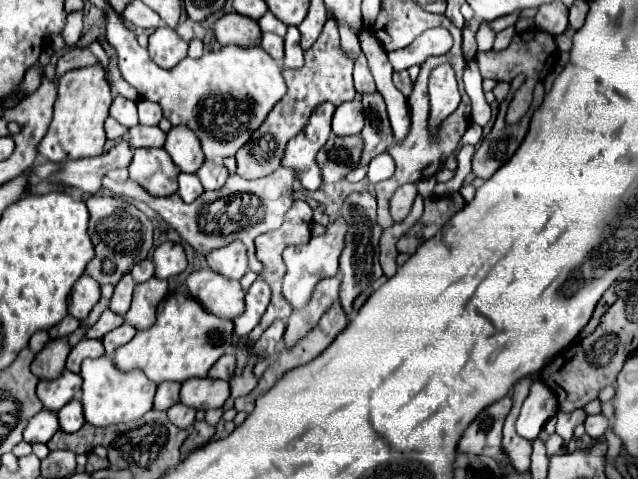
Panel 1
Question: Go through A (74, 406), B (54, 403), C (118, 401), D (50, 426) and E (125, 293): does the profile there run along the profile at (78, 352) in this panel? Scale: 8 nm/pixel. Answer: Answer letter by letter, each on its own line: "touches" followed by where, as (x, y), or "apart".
A: apart
B: touches (72, 371)
C: touches (87, 358)
D: apart
E: apart

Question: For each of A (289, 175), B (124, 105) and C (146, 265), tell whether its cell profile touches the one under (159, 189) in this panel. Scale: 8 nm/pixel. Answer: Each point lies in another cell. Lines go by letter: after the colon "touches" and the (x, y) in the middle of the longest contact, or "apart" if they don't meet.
A: touches (148, 191)
B: apart
C: apart

